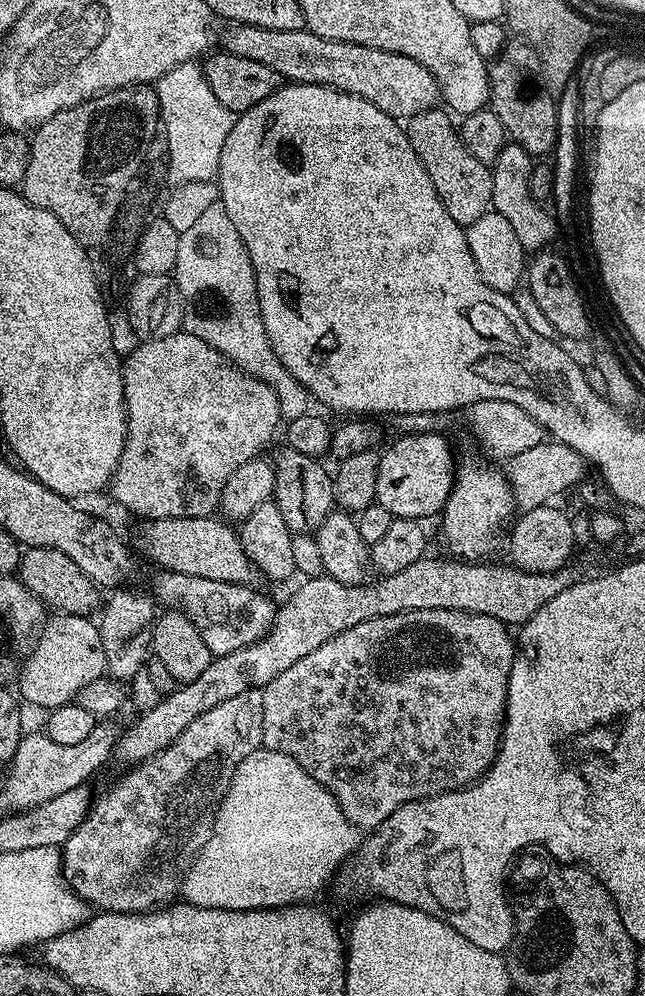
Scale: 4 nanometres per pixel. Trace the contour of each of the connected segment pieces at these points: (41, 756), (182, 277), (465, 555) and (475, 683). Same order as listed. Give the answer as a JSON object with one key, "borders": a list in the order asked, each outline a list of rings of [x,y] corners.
{"borders":[[[[97,722],[94,730],[78,746],[61,746],[47,734],[29,731],[20,737],[20,745],[14,754],[12,770],[14,770],[14,804],[18,810],[42,806],[42,802],[50,802],[50,798],[58,798],[58,794],[66,794],[66,790],[85,787],[88,779],[109,759],[113,759],[116,751],[118,731],[112,722]]],[[[178,242],[178,260],[174,269],[174,279],[180,301],[184,303],[183,331],[194,334],[194,338],[202,338],[202,342],[206,342],[206,346],[214,346],[214,350],[221,352],[236,368],[266,382],[270,386],[270,390],[274,390],[274,394],[278,394],[280,415],[285,421],[309,415],[311,408],[308,407],[313,407],[314,401],[308,395],[306,386],[302,386],[302,382],[298,382],[298,378],[294,378],[294,374],[290,374],[290,370],[286,370],[286,366],[282,366],[282,362],[278,362],[278,358],[266,338],[266,326],[262,326],[262,310],[258,302],[254,266],[250,262],[250,254],[246,250],[246,246],[240,248],[240,252],[236,252],[236,256],[228,256],[228,248],[220,248],[220,244],[216,244],[216,248],[212,248],[212,244],[208,244],[208,248],[196,248],[196,252],[184,252],[184,244]]],[[[468,456],[457,463],[456,480],[452,483],[450,498],[439,517],[440,532],[448,547],[447,555],[463,562],[484,562],[495,557],[492,555],[499,550],[503,540],[505,543],[506,529],[517,511],[515,494],[512,493],[505,469],[491,459],[481,459]]],[[[414,610],[399,612],[393,616],[370,618],[366,622],[358,622],[350,630],[342,630],[338,638],[330,638],[330,642],[322,642],[318,650],[306,654],[306,658],[294,662],[290,670],[278,674],[274,682],[270,682],[262,690],[262,744],[263,747],[286,754],[298,762],[326,790],[334,794],[338,806],[342,806],[342,814],[355,824],[357,829],[371,830],[377,828],[398,806],[415,800],[425,800],[443,792],[455,792],[458,788],[467,788],[475,784],[496,760],[500,750],[500,738],[504,723],[504,707],[508,697],[508,679],[510,666],[516,657],[517,641],[510,633],[509,625],[503,624],[493,616],[483,616],[477,612],[461,612],[459,610]]]]}

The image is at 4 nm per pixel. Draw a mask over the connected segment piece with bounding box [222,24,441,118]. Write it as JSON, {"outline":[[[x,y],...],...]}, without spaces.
{"outline":[[[236,24],[224,36],[223,51],[238,54],[270,66],[285,81],[293,84],[321,84],[362,98],[387,116],[411,118],[437,107],[441,99],[436,79],[414,58],[378,50],[374,46],[358,46],[354,42],[338,42],[322,38],[307,28],[298,30],[266,30],[262,26]]]}

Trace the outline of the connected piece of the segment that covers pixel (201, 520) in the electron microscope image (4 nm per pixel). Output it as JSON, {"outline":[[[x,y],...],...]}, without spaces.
{"outline":[[[215,515],[149,519],[140,540],[149,558],[161,564],[161,569],[194,578],[210,578],[210,582],[251,585],[254,569],[242,550],[237,529],[223,519],[216,519]]]}

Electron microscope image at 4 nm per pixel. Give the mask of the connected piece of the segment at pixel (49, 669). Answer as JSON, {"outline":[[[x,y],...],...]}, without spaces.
{"outline":[[[60,614],[55,618],[57,620],[49,619],[43,625],[35,641],[36,649],[29,656],[27,653],[18,677],[19,699],[25,705],[33,704],[36,708],[44,708],[43,710],[73,703],[85,686],[101,679],[106,672],[106,654],[102,650],[97,621],[88,616],[67,614]]]}

